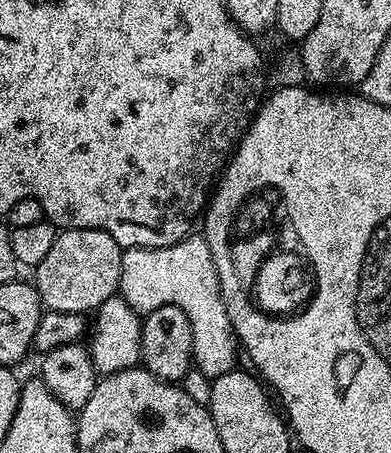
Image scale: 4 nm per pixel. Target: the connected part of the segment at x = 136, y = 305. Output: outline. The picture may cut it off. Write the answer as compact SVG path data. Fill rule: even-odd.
M190 233L189 237L184 238L182 242L176 242L170 246L164 246L163 248L129 248L122 253L121 259L123 260L123 268L121 269L121 289L119 291L120 296L114 296L108 298L104 304L95 312L95 318L97 323L92 323L91 326L91 338L93 334L93 343L88 343L87 349L90 356L93 357L93 363L97 369L98 375L104 376L107 374L115 374L120 370L127 370L132 366L138 365L141 356L141 324L142 319L139 316L144 316L155 312L155 308L163 308L164 306L178 306L183 313L187 316L187 320L191 320L191 336L193 337L193 360L196 369L202 370L210 380L219 377L221 374L226 374L228 370L234 369L238 365L237 362L237 350L239 354L239 343L237 341L237 335L234 334L231 328L231 320L227 320L227 308L223 308L223 300L221 299L221 289L219 288L219 272L215 272L215 264L211 260L211 248L207 248L207 240L200 233Z

